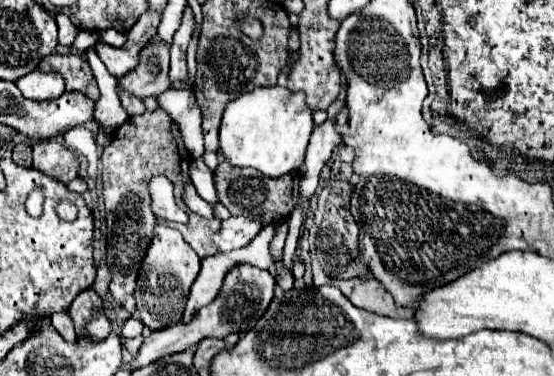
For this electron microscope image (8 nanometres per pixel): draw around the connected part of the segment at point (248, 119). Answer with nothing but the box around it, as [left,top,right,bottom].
[220,85,312,179]

